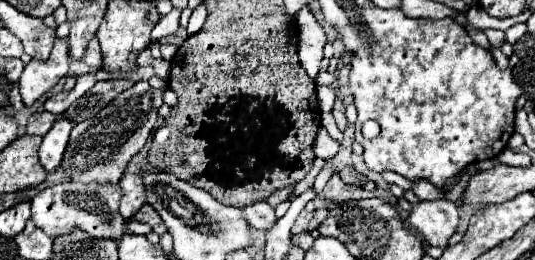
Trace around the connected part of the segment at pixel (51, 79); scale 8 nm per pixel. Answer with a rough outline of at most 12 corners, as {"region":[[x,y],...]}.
{"region":[[56,38],[48,60],[30,60],[20,96],[34,104],[68,74],[68,40]]}

